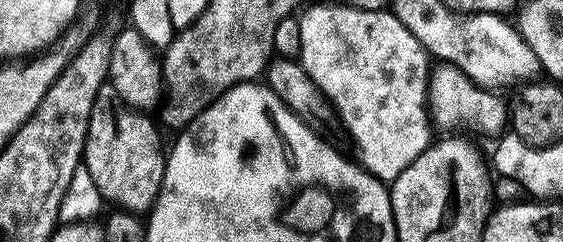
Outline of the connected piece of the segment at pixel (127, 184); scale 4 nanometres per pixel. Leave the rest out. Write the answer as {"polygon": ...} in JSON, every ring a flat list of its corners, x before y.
{"polygon":[[107,83,100,87,92,103,86,136,84,164,103,202,112,201,114,206,135,215,153,209,166,170,167,154,158,147,159,126,146,116,145,112,130,108,113,85]]}

